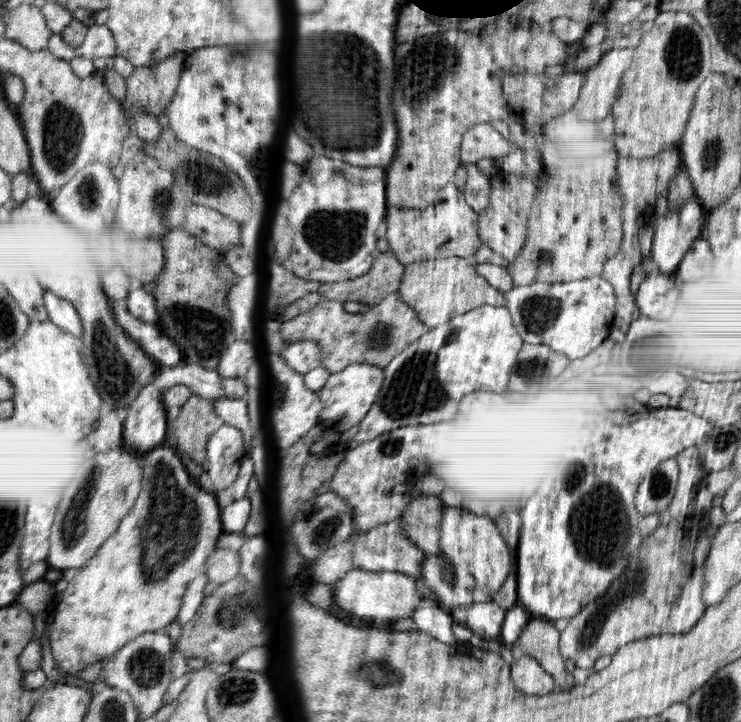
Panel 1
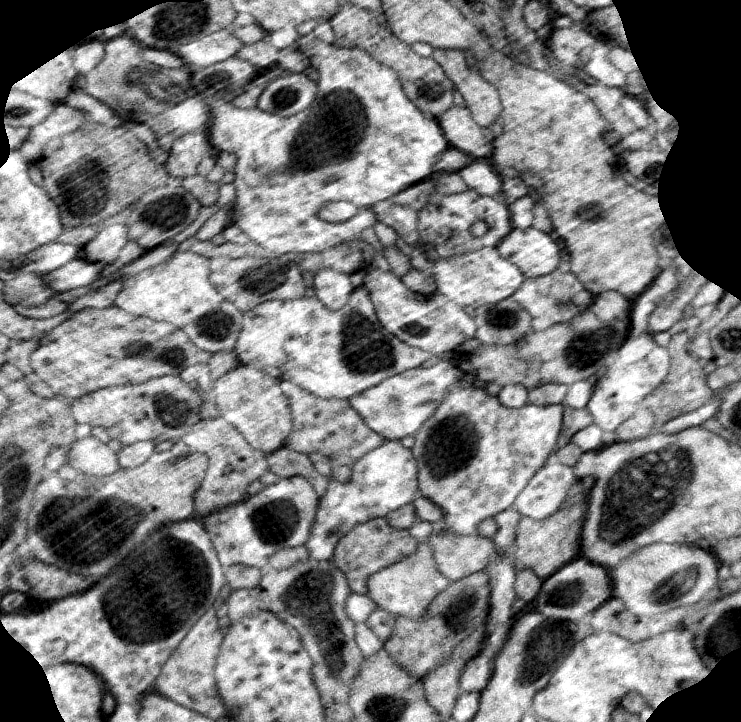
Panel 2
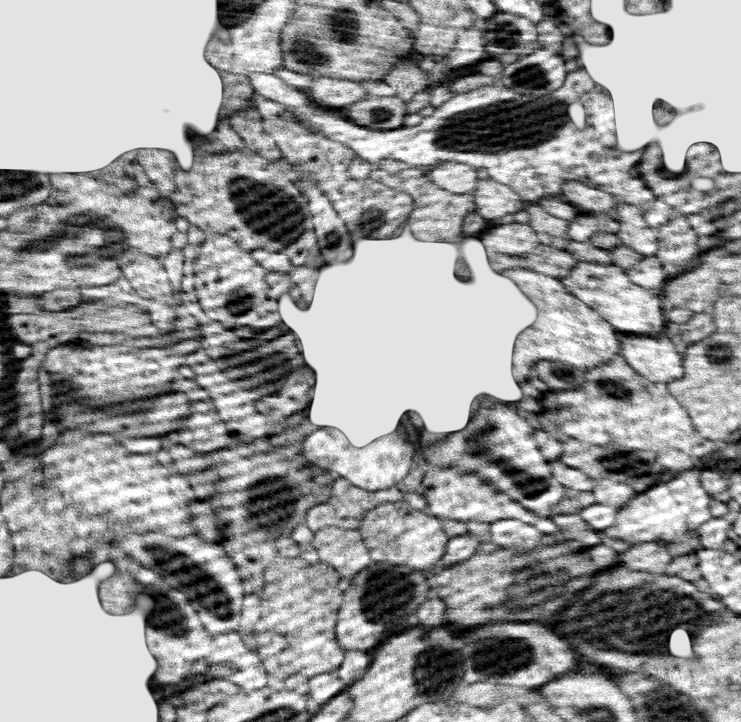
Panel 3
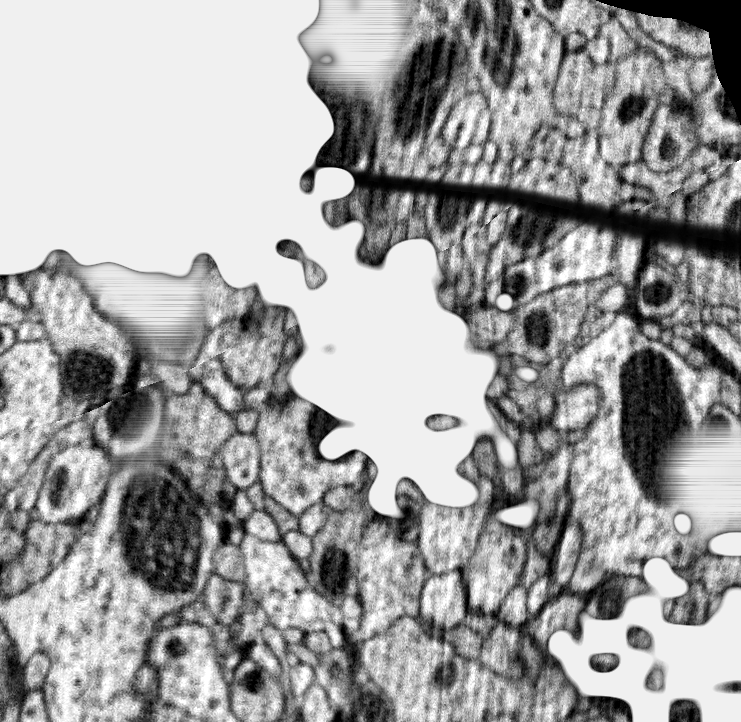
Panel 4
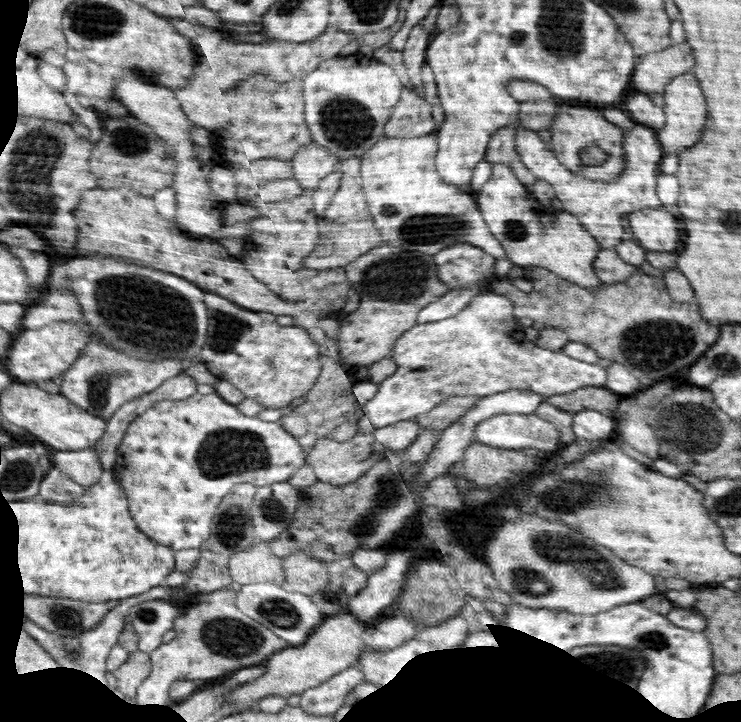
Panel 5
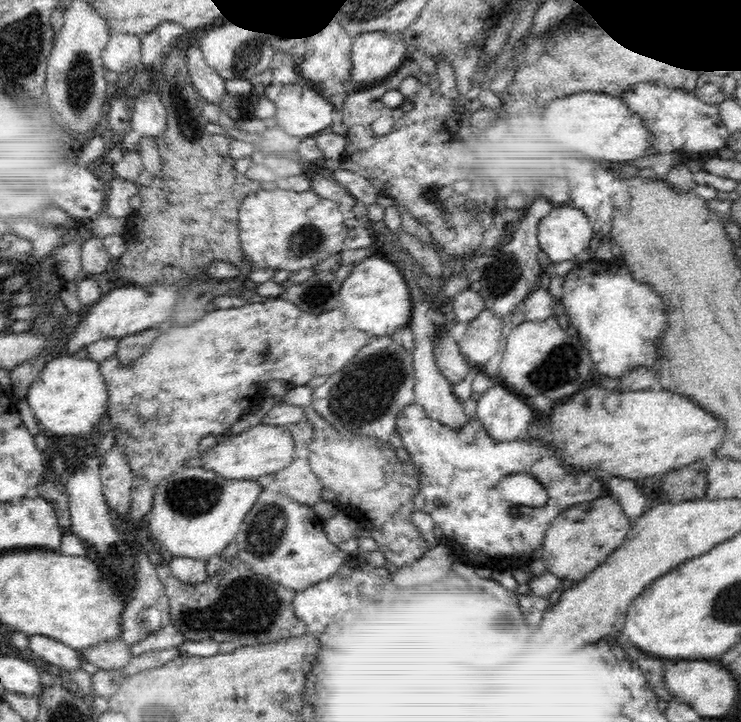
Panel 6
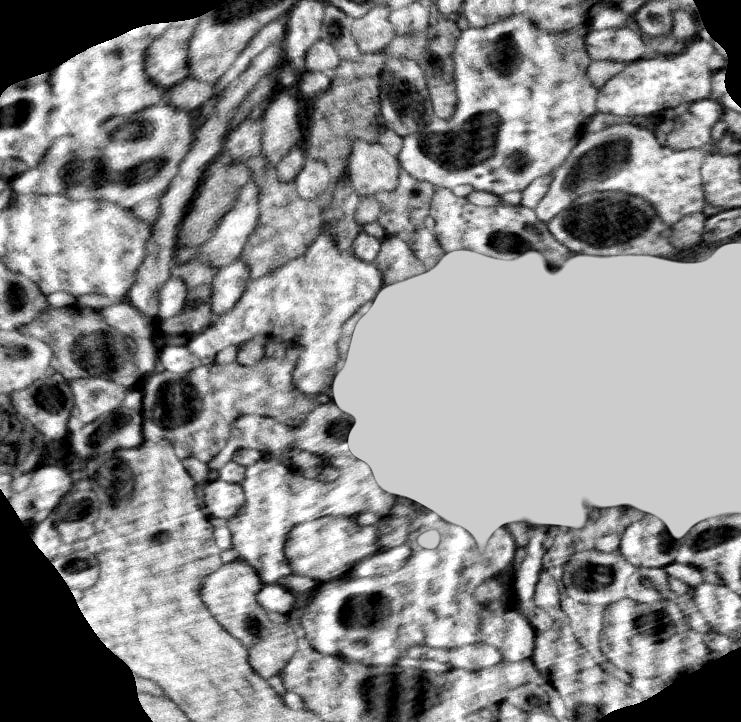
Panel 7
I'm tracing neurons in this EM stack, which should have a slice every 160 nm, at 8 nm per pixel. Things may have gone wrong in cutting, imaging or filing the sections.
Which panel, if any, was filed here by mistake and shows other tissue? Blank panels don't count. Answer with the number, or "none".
6

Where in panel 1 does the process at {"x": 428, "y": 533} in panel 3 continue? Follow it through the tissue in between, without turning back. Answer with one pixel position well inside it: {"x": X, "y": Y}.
{"x": 237, "y": 359}

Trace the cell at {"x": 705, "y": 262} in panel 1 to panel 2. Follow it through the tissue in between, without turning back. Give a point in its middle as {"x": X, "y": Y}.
{"x": 49, "y": 257}

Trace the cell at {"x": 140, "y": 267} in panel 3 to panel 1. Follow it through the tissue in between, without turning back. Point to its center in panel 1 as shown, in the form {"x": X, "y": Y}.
{"x": 485, "y": 141}

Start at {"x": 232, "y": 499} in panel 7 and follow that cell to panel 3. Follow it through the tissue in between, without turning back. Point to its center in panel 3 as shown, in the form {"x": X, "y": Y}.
{"x": 656, "y": 361}

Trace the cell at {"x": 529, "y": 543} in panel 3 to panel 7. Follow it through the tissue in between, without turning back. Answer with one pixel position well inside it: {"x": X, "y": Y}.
{"x": 224, "y": 244}

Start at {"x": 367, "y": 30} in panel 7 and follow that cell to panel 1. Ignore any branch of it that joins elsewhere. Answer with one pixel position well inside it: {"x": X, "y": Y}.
{"x": 141, "y": 261}

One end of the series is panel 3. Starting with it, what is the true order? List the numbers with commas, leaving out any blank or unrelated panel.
3, 4, 2, 1, 5, 7

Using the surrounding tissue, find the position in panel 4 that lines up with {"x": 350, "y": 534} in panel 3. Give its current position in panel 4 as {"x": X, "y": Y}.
{"x": 244, "y": 294}

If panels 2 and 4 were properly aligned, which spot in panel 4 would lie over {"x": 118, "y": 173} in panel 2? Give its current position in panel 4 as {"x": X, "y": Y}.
{"x": 723, "y": 270}

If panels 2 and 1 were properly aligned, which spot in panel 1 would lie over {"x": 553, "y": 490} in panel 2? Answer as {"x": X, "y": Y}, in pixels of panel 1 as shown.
{"x": 224, "y": 462}

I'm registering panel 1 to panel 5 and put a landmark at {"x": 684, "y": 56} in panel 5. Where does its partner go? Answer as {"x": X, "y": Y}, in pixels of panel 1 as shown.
{"x": 558, "y": 673}

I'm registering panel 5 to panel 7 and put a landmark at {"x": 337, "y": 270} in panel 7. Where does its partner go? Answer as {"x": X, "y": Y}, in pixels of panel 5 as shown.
{"x": 415, "y": 359}

